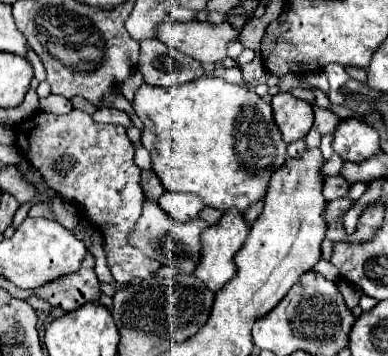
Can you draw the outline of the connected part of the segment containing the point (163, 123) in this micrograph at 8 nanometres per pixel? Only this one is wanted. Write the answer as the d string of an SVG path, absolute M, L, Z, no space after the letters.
M202 75L192 83L184 83L172 89L142 83L134 95L132 105L144 123L142 145L152 155L152 165L158 179L168 191L194 193L208 207L220 211L238 209L240 213L246 213L250 205L264 199L272 173L286 161L286 143L282 141L282 135L272 119L272 107L268 99L258 97L254 91L246 91L244 87L230 85L224 79Z

